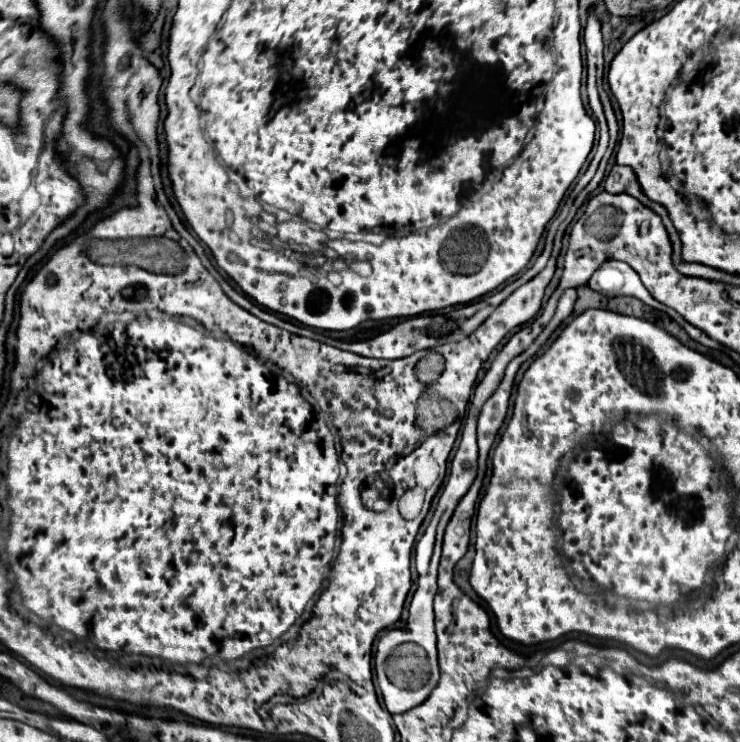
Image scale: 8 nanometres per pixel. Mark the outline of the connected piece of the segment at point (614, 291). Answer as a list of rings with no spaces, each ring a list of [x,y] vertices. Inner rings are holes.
[[[614,259],[606,261],[592,275],[588,287],[592,291],[598,291],[598,293],[606,295],[606,297],[626,295],[626,297],[636,297],[636,299],[640,299],[642,303],[646,303],[654,309],[662,307],[662,303],[658,303],[654,297],[650,297],[648,289],[644,287],[644,283],[638,277],[638,273],[622,261],[614,261]]]

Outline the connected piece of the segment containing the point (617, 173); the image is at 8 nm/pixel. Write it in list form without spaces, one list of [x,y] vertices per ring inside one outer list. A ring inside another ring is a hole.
[[[614,165],[612,171],[608,173],[606,181],[604,181],[604,189],[608,193],[628,193],[632,197],[636,197],[638,201],[648,199],[644,197],[644,191],[640,189],[640,183],[636,181],[636,173],[632,173],[632,169],[628,169],[626,165]]]

